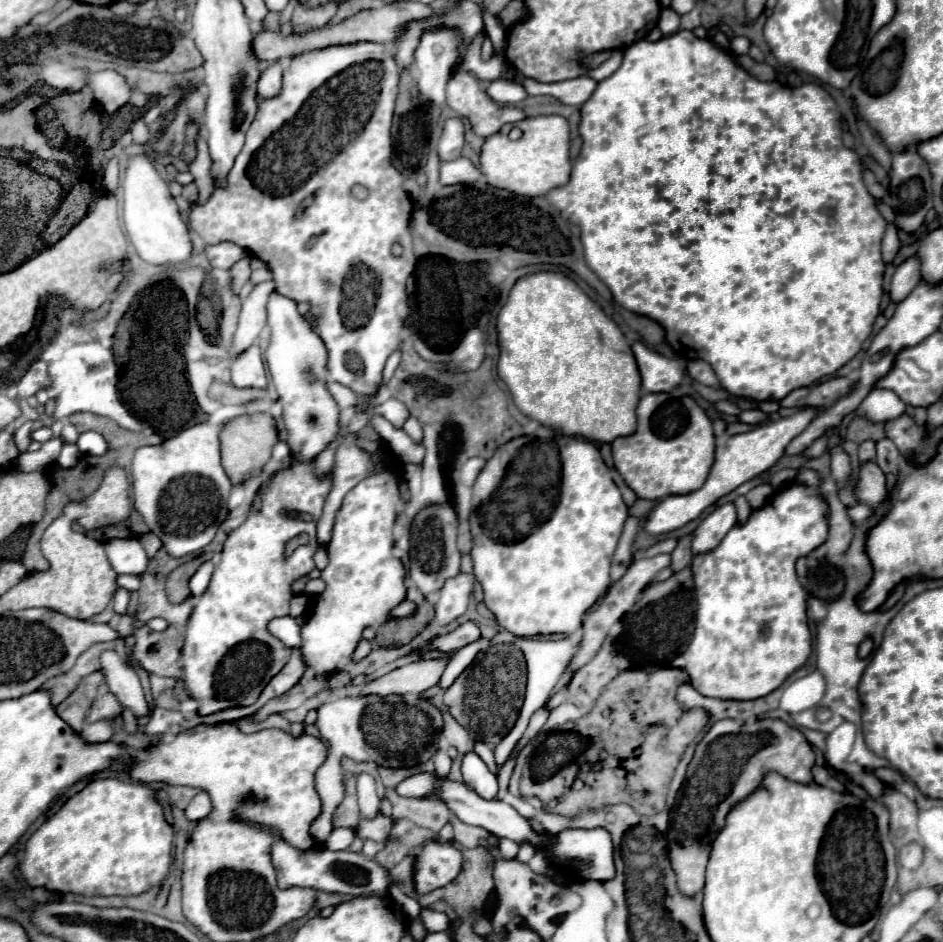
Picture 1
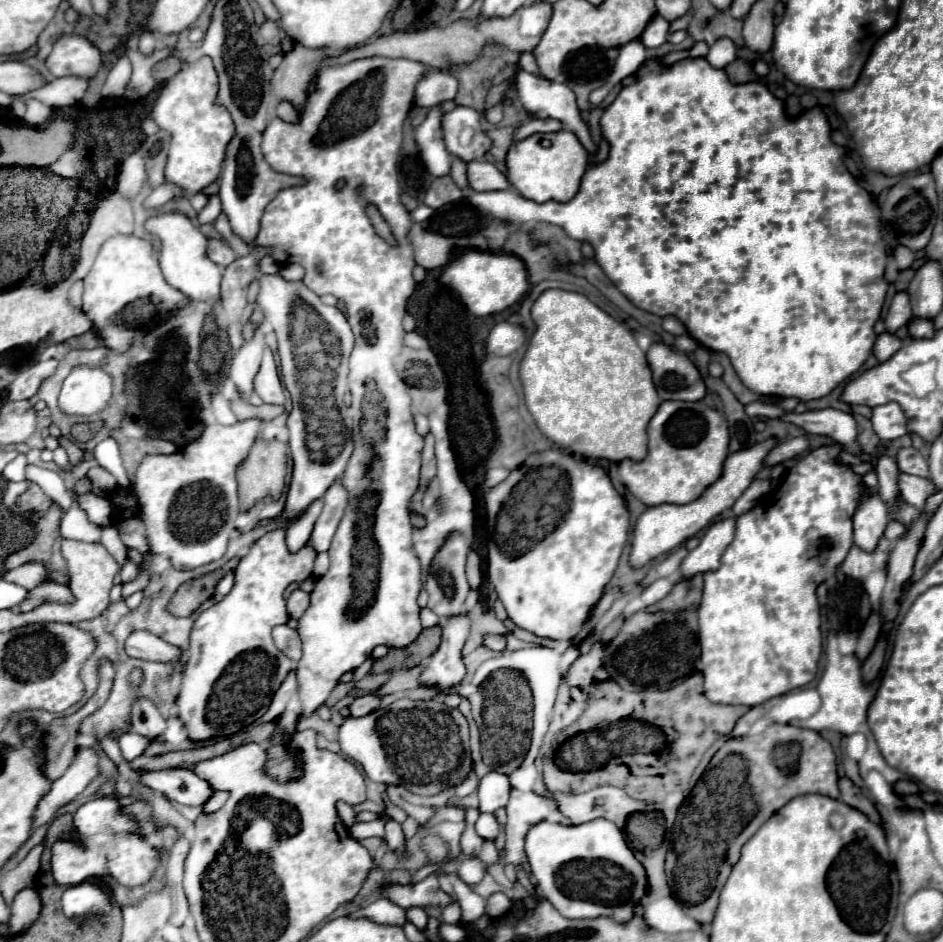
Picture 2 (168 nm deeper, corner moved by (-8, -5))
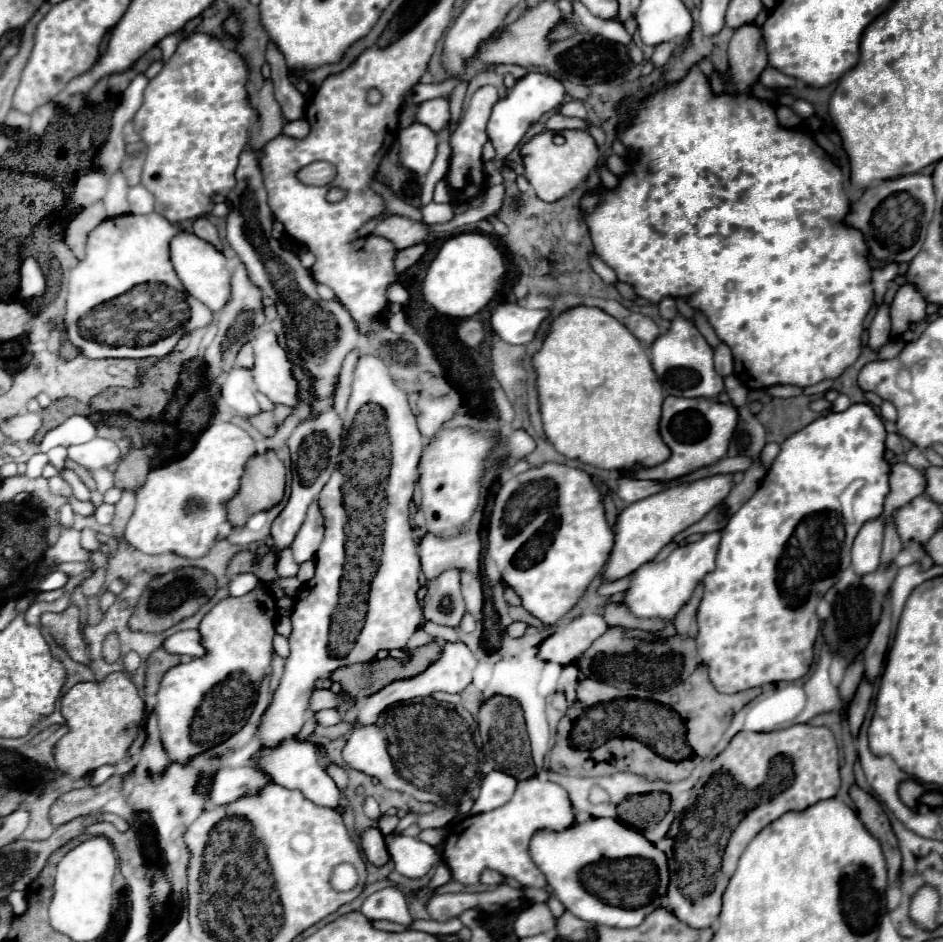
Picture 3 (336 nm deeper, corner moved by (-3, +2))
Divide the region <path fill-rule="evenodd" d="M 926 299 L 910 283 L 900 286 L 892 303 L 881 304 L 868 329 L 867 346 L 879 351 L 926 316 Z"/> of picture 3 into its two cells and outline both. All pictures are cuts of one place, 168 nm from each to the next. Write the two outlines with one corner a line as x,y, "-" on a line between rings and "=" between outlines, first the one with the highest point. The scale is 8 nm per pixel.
910,283
900,286
889,306
892,339
913,328
926,316
926,299
=
881,304
876,311
872,322
868,329
868,344
867,346
872,351
879,351
890,342
890,331
891,331
891,319
889,312
889,305

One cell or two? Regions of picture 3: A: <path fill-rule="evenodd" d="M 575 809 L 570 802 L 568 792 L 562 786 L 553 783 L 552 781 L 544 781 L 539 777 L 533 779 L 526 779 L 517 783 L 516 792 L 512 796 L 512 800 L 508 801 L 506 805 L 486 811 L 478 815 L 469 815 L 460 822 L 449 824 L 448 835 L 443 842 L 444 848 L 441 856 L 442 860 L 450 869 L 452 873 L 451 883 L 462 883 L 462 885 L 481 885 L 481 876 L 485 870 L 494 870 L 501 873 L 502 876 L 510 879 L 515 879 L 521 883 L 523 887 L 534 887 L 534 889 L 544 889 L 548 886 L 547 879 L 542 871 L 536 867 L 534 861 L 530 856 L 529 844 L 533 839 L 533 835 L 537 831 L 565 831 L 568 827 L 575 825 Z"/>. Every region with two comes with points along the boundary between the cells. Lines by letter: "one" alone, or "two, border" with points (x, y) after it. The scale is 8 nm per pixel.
A: one

